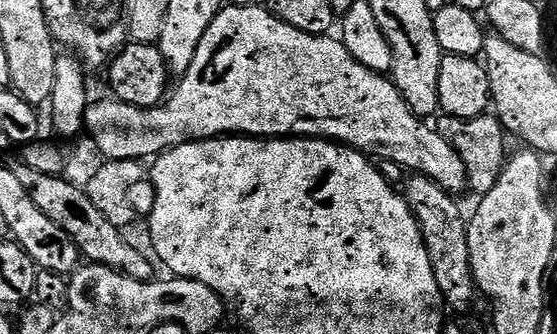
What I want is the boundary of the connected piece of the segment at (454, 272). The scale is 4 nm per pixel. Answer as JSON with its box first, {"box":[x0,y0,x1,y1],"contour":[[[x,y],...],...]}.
{"box":[405,174,477,311],"contour":[[[412,174],[405,183],[405,198],[419,222],[429,261],[433,265],[433,277],[437,277],[446,306],[455,311],[469,310],[475,303],[475,295],[477,299],[477,288],[469,257],[468,220],[465,215],[463,219],[462,209],[455,204],[458,203],[456,196],[441,189],[441,185],[429,177]]]}

